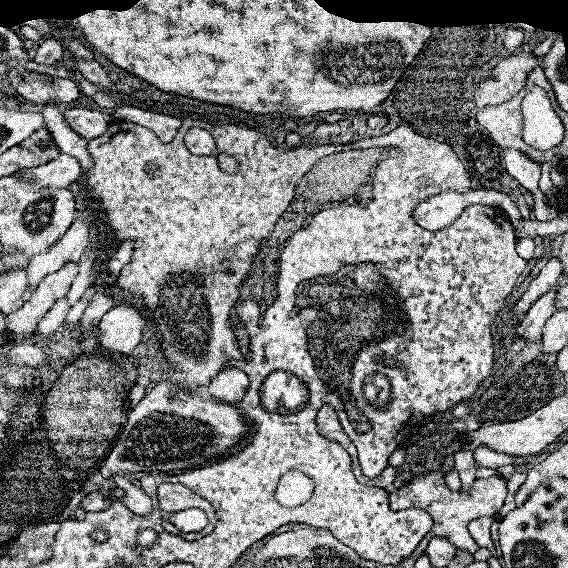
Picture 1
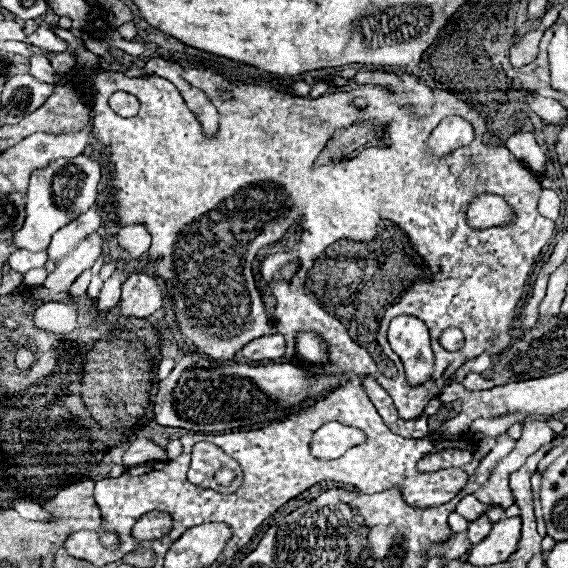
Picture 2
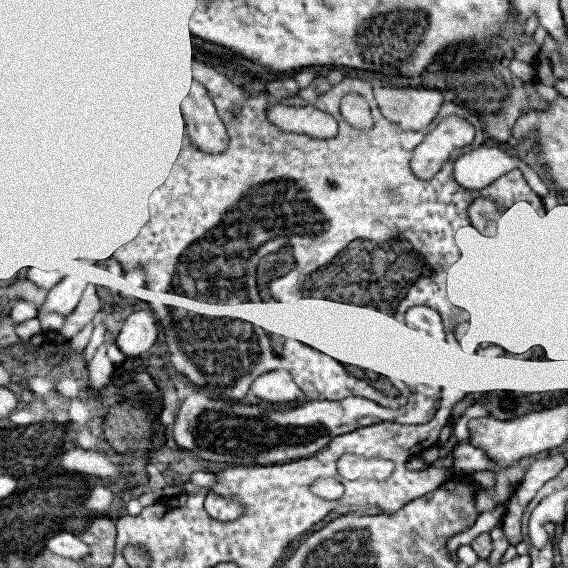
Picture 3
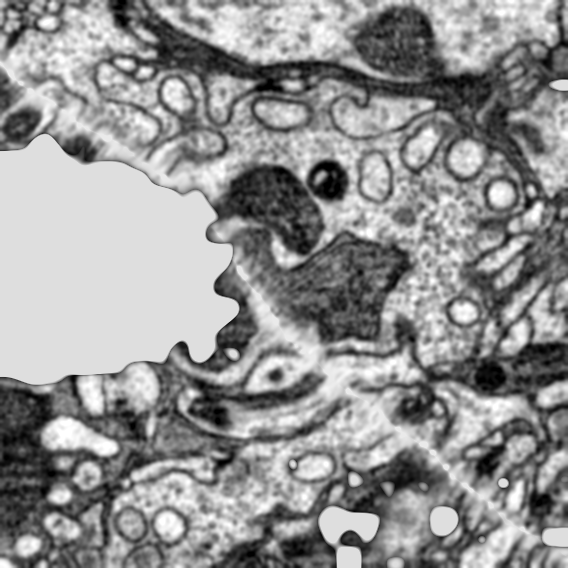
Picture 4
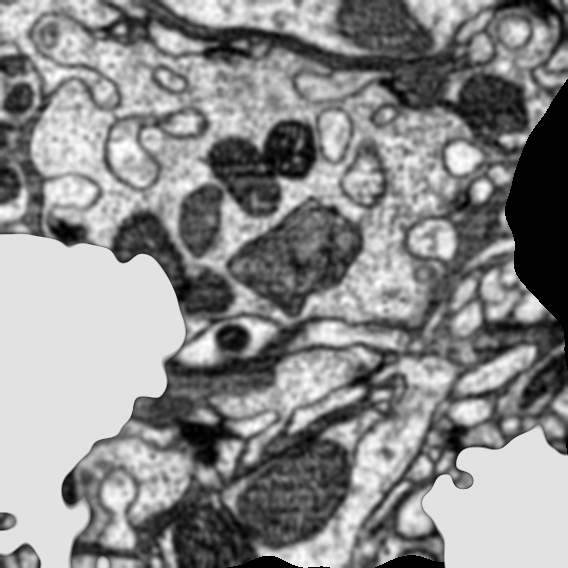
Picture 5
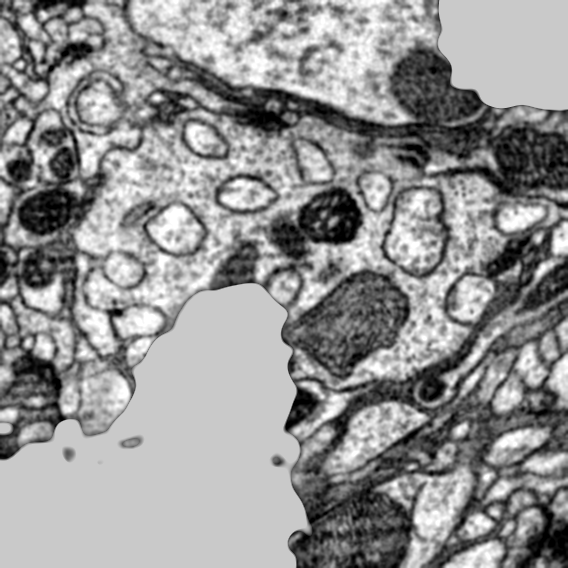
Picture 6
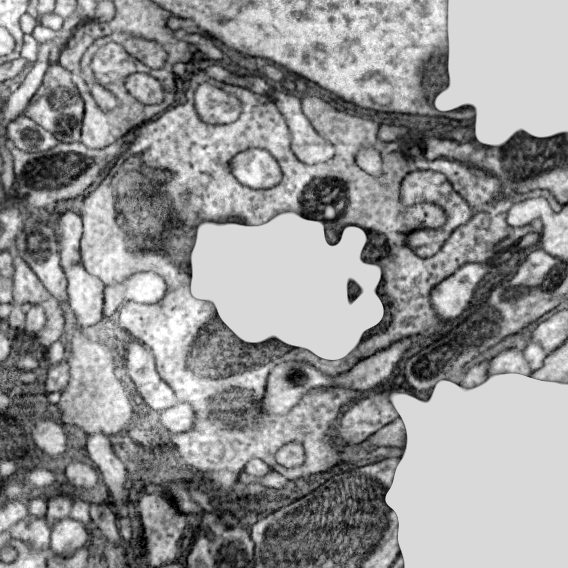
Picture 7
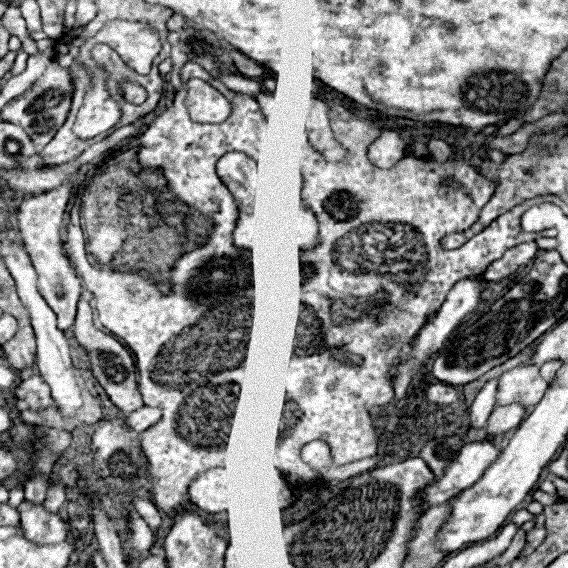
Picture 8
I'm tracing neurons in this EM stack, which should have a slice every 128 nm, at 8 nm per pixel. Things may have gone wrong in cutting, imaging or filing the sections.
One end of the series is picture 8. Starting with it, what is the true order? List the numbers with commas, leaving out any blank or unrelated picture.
8, 7, 6, 5, 4, 3, 2, 1

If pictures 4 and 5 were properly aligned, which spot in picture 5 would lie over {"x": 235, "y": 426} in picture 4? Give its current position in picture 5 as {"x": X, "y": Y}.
{"x": 185, "y": 380}

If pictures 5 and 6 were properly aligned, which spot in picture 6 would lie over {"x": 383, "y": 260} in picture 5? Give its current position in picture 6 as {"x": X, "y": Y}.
{"x": 432, "y": 320}

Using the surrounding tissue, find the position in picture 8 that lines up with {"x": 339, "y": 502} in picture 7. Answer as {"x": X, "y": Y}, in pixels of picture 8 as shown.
{"x": 361, "y": 501}

